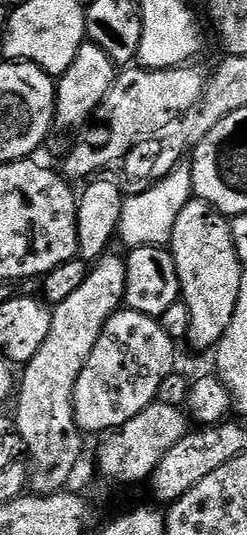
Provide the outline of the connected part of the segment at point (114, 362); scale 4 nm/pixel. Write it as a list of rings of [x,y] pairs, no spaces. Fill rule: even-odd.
[[[126,307],[114,313],[105,323],[97,347],[93,347],[77,379],[75,418],[84,434],[106,435],[129,423],[145,407],[156,404],[161,382],[176,372],[175,349],[176,341],[156,318]]]

